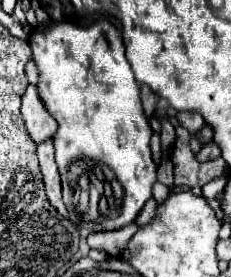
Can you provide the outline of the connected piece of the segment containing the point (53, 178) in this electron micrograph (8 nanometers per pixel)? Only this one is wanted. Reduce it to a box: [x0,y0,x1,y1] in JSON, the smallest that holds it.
[37,138,67,218]

